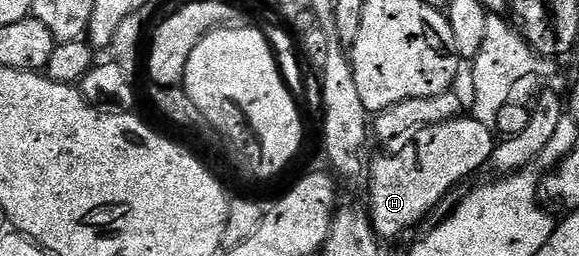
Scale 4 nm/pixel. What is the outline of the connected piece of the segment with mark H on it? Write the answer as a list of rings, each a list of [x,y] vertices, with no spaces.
[[[459,116],[422,127],[410,141],[401,147],[399,154],[376,159],[368,170],[370,220],[382,240],[398,238],[417,222],[424,221],[449,196],[453,186],[485,167],[496,145],[496,134],[471,116]]]

